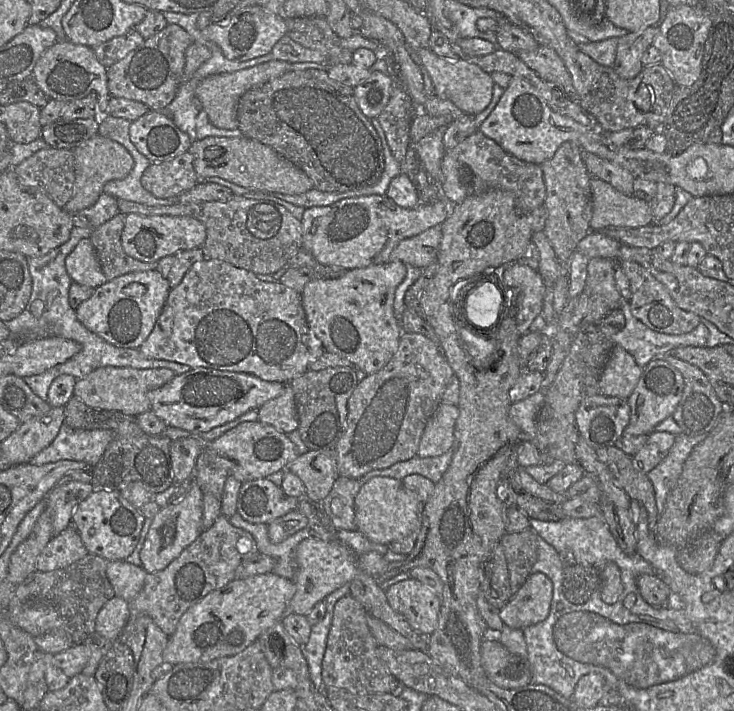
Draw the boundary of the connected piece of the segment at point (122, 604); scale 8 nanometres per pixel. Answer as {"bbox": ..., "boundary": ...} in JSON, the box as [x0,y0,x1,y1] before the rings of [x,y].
{"bbox":[95,596,129,641],"boundary":[[[115,596],[99,611],[96,618],[95,632],[109,640],[118,641],[129,618],[128,602]]]}

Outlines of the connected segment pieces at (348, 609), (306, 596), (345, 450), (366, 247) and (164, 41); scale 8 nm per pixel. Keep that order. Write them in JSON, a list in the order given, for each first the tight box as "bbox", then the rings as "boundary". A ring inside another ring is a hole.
[{"bbox":[322,594,400,695],"boundary":[[[350,594],[336,602],[322,661],[323,683],[326,688],[342,688],[356,694],[392,693],[397,695],[400,682],[376,654],[378,643],[367,624],[367,615],[368,612],[363,605]]]},{"bbox":[288,537,390,615],"boundary":[[[308,537],[297,545],[295,561],[296,572],[292,581],[296,590],[289,601],[288,612],[301,615],[307,615],[317,602],[349,583],[358,572],[364,572],[371,577],[379,576],[387,571],[390,563],[376,551],[358,554],[339,540],[322,540],[317,537]]]},{"bbox":[335,332,453,478],"boundary":[[[403,332],[392,359],[380,371],[359,382],[348,399],[346,429],[335,447],[339,476],[359,478],[371,470],[385,469],[417,455],[426,424],[441,403],[453,375],[438,344],[422,334]]]},{"bbox":[301,195,453,270],"boundary":[[[368,195],[342,199],[329,206],[310,207],[305,209],[301,219],[302,247],[321,264],[347,270],[387,263],[391,252],[401,240],[418,235],[431,227],[440,227],[451,212],[451,205],[453,204],[441,197],[433,203],[419,203],[414,208],[403,208],[386,195]]]},{"bbox":[107,24,194,112],"boundary":[[[168,24],[153,37],[145,39],[142,46],[107,68],[107,85],[111,97],[138,101],[150,110],[165,112],[183,82],[185,52],[192,43],[194,39],[177,24]]]}]

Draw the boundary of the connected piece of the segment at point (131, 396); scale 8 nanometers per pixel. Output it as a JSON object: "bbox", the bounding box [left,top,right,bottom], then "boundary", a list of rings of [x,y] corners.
{"bbox":[73,367,176,416],"boundary":[[[102,367],[77,379],[73,395],[92,408],[119,411],[130,416],[137,416],[151,410],[148,393],[169,383],[176,375],[168,368]]]}

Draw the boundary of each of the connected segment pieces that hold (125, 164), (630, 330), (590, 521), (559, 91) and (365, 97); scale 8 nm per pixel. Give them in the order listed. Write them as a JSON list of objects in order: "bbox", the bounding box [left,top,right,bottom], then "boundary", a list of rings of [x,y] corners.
[{"bbox":[63,134,134,214],"boundary":[[[99,134],[86,140],[74,150],[75,182],[74,193],[63,209],[69,214],[93,206],[103,192],[104,185],[128,176],[134,167],[134,159],[120,143]]]},{"bbox":[614,301,709,369],"boundary":[[[622,301],[620,309],[625,317],[625,326],[614,335],[614,344],[629,352],[642,369],[659,354],[670,354],[678,347],[706,347],[709,336],[707,327],[700,323],[689,333],[671,335],[651,330],[633,317],[629,301]]]},{"bbox":[529,515,656,599],"boundary":[[[600,515],[585,519],[564,517],[559,521],[540,521],[530,518],[529,524],[530,529],[548,544],[553,546],[558,553],[563,550],[570,550],[573,553],[577,564],[592,566],[602,570],[606,563],[616,563],[621,571],[621,580],[623,584],[623,591],[620,596],[625,596],[624,599],[630,593],[637,595],[637,578],[640,575],[656,574],[651,564],[644,560],[638,553],[628,555],[622,551],[613,537],[607,523]]]},{"bbox":[516,45,580,105],"boundary":[[[539,45],[533,51],[522,51],[516,55],[542,80],[554,85],[554,97],[559,100],[570,100],[580,105],[571,75],[555,50]]]},{"bbox":[353,61,395,119],"boundary":[[[392,61],[392,75],[371,71],[369,77],[353,87],[355,99],[362,113],[369,119],[378,117],[387,105],[395,84],[395,67]]]}]

